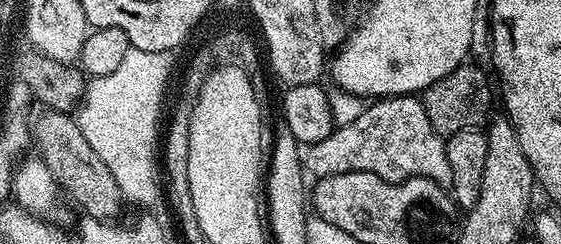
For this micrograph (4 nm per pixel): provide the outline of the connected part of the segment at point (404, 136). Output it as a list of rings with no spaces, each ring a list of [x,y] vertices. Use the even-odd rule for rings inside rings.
[[[414,95],[383,97],[367,104],[360,119],[337,126],[328,139],[320,139],[320,143],[305,150],[304,168],[310,175],[364,171],[380,175],[380,179],[385,181],[427,177],[443,187],[449,186],[452,179],[446,142],[434,130],[432,123],[428,123],[422,102]]]

